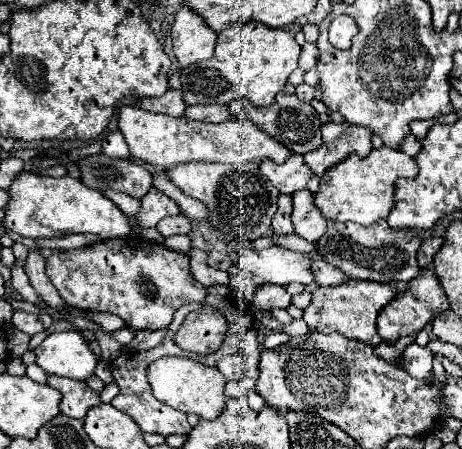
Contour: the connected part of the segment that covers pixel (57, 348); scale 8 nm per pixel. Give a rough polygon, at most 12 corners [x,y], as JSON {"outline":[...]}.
{"outline":[[54,332],[34,348],[46,374],[90,378],[98,356],[82,334]]}

